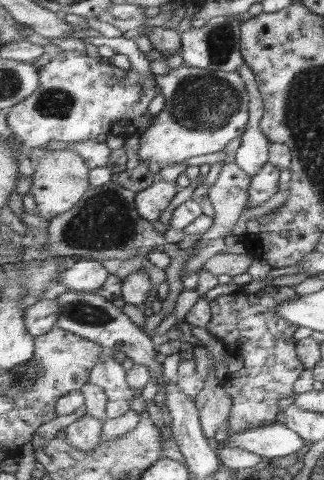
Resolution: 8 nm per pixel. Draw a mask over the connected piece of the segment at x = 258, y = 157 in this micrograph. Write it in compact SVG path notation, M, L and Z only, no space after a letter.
M246 62L238 69L238 72L246 82L251 100L250 122L241 136L242 143L236 151L235 161L246 174L253 178L264 169L266 164L269 164L271 140L264 134L261 127L265 108L256 76Z

